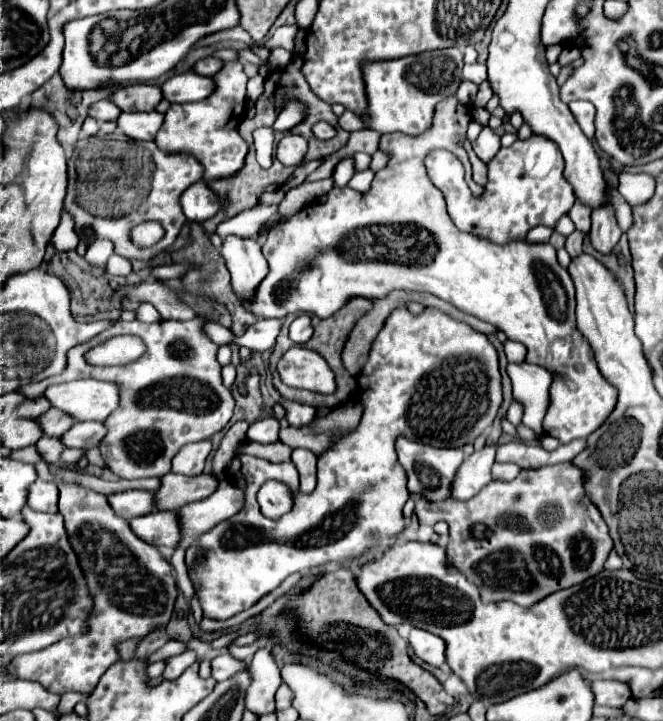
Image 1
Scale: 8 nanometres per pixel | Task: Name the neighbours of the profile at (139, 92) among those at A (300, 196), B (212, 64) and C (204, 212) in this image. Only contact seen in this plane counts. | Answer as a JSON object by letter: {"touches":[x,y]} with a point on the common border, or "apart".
{"A":"apart","B":"apart","C":"apart"}

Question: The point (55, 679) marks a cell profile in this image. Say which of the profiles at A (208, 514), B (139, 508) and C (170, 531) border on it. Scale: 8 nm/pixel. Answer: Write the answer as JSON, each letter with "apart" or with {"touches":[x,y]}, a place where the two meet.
{"A":{"touches":[174,576]},"B":{"touches":[114,511]},"C":{"touches":[139,537]}}

